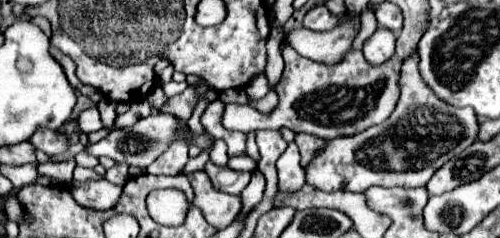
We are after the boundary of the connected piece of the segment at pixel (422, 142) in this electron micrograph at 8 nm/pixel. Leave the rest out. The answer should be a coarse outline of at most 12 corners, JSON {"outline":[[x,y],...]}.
{"outline":[[402,63],[392,115],[328,141],[306,183],[422,187],[478,135]]}

